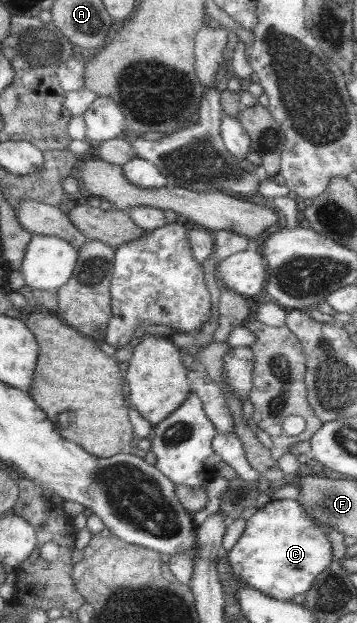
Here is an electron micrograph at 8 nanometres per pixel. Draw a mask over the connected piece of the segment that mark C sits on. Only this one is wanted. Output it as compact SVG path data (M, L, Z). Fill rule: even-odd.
M292 499L271 500L244 521L242 534L227 553L227 564L235 578L244 580L250 587L278 600L290 600L306 592L314 578L332 564L332 545L326 530L306 517L306 511Z

